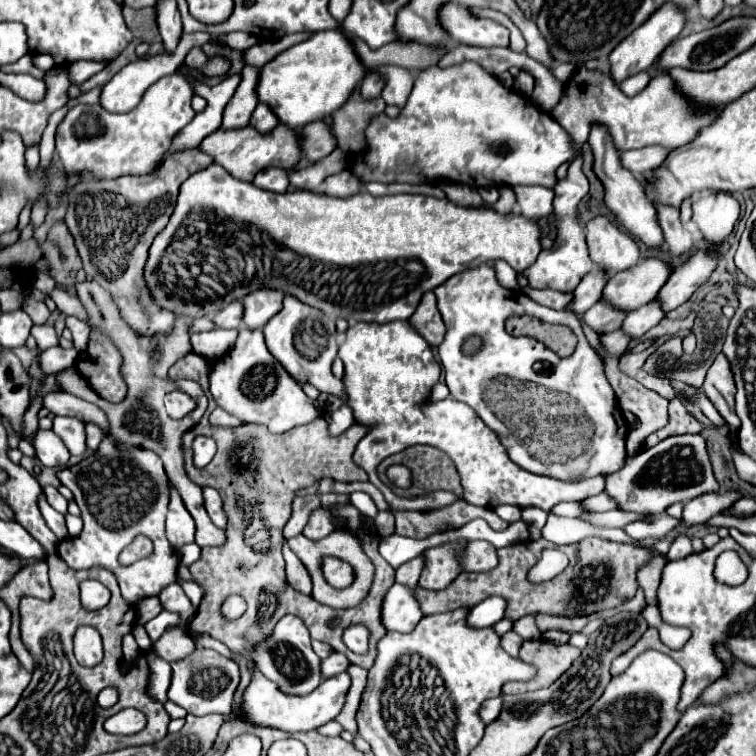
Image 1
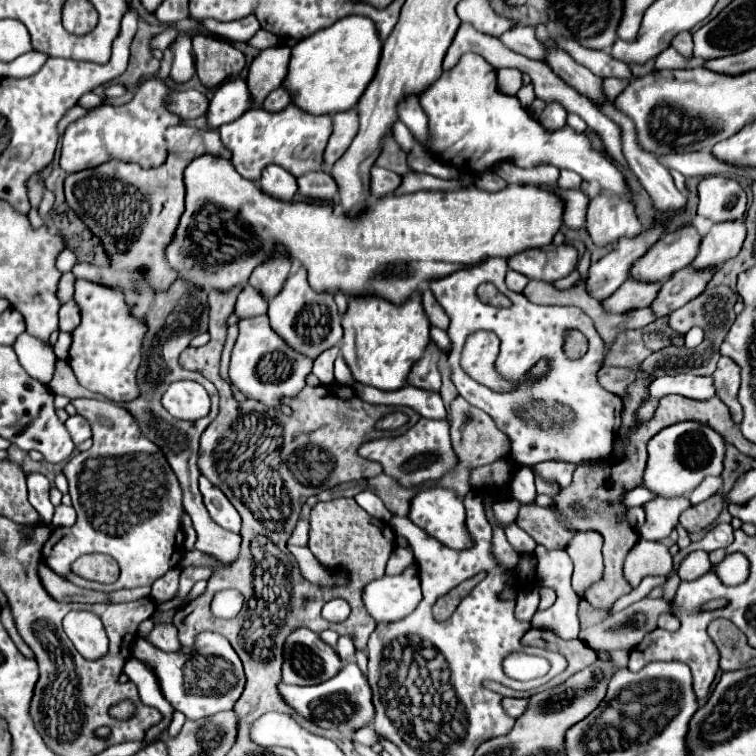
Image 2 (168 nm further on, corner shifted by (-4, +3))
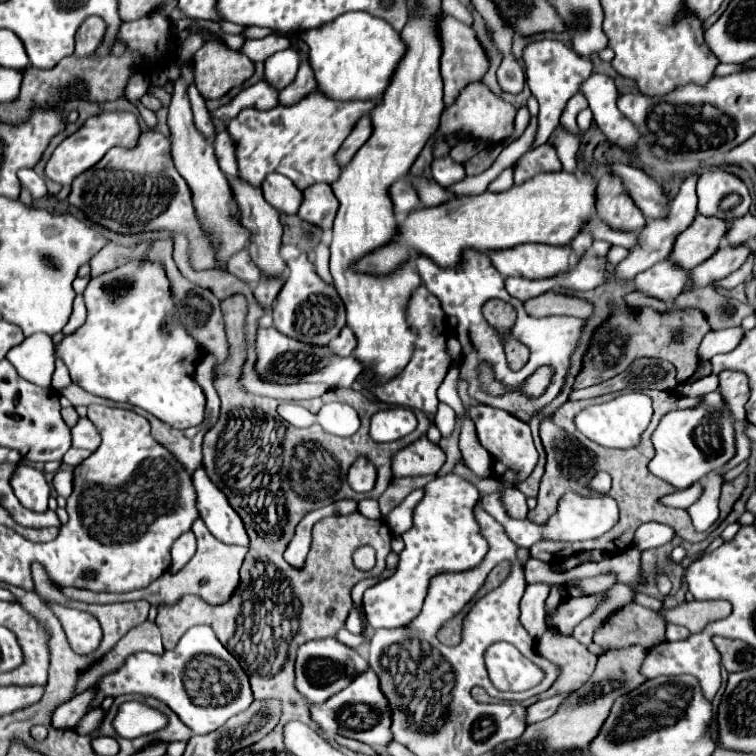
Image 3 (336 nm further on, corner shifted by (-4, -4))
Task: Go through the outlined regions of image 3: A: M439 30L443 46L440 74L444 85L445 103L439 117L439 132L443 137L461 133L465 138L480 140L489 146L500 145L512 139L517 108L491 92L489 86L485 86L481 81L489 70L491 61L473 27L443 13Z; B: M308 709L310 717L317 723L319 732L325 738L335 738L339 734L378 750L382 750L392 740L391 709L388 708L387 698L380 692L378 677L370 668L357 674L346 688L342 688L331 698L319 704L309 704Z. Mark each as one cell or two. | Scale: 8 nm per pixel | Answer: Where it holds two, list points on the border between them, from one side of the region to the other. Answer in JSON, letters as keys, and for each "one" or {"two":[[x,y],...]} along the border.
{"A":{"two":[[480,80],[470,81],[457,94],[454,100],[445,107]]},"B":"one"}

